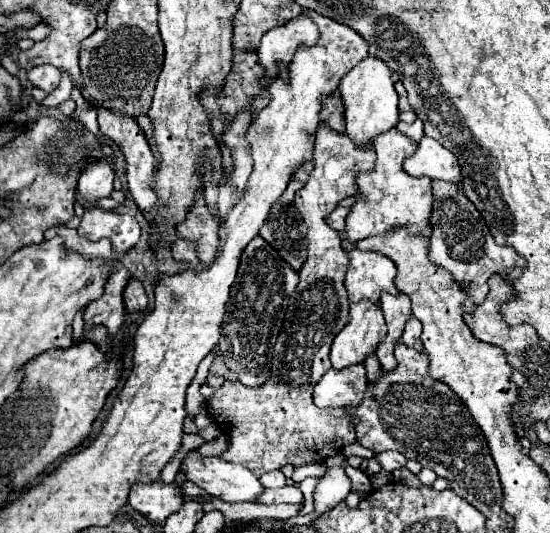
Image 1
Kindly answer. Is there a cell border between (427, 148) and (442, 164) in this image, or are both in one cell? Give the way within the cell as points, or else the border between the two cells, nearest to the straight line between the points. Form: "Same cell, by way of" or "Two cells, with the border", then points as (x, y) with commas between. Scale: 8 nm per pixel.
Same cell, by way of (434, 159)

